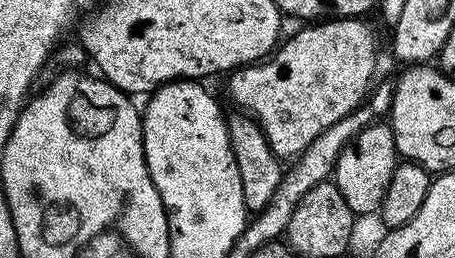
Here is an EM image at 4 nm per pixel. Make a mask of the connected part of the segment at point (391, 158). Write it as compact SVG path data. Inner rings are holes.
M366 126L365 131L339 156L335 171L339 192L343 192L343 200L347 200L347 208L351 208L353 215L375 214L380 211L387 184L391 184L393 170L398 165L399 155L391 126Z

